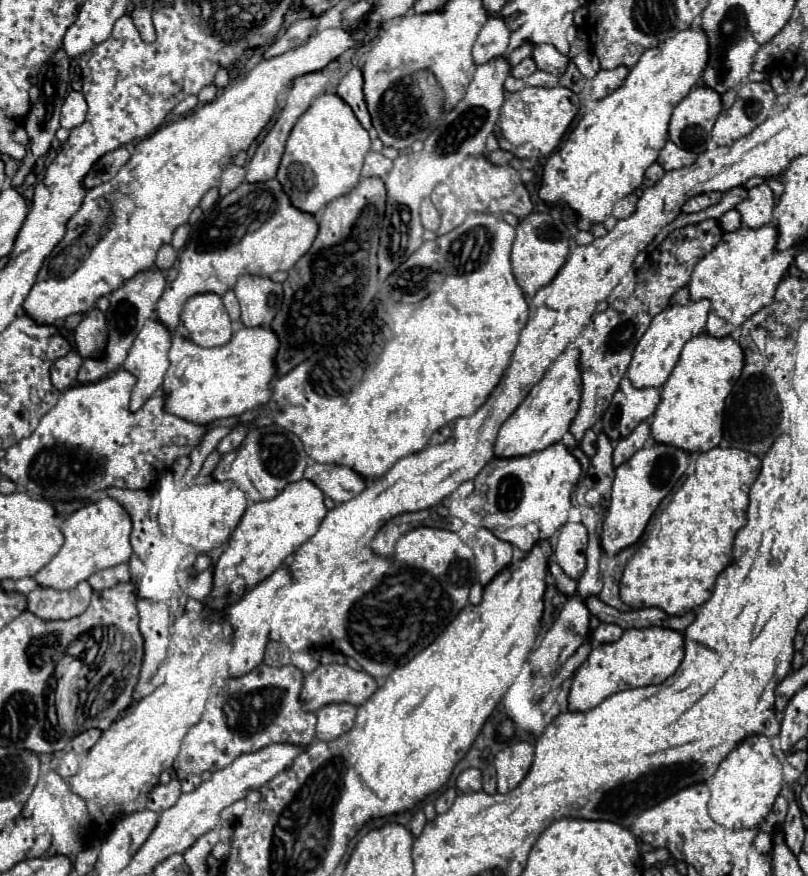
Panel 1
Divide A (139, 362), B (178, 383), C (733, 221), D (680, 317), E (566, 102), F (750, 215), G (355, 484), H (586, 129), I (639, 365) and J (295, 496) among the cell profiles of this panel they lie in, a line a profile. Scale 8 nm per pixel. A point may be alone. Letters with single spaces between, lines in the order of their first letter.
A
B
C
D I
E
F
G
H
J

